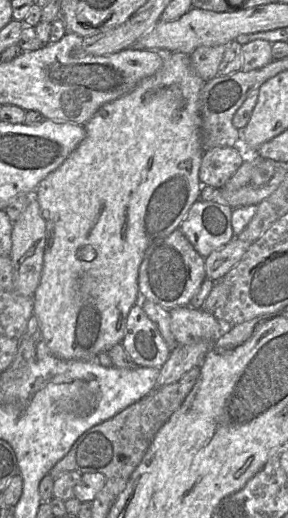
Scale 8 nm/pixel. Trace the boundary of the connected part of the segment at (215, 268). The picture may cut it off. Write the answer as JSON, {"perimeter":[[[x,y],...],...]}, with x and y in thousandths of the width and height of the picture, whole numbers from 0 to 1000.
{"perimeter":[[[813,459],[712,498],[715,535],[764,542],[844,496],[875,469]]]}

